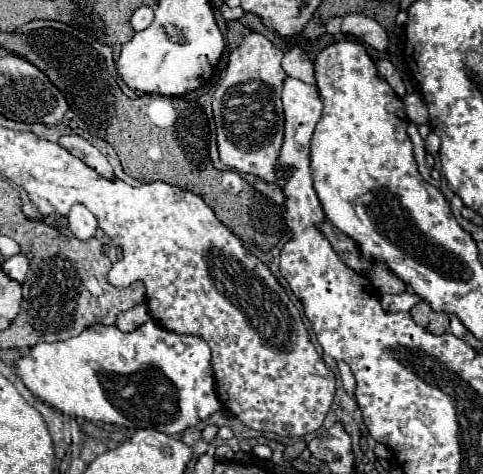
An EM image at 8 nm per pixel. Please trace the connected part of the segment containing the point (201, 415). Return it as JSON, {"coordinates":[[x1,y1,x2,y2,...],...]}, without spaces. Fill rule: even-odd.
{"coordinates":[[155,320,145,322,133,332,121,332,117,326,95,324,65,342,41,342,31,348,29,356,17,360,17,376,21,376,23,384,37,398,59,408,63,414,91,422,125,426,129,430,155,428,167,436,179,434,187,428,197,426,199,422,205,422,213,412,221,408,215,392,209,344,201,336,165,330]]}

